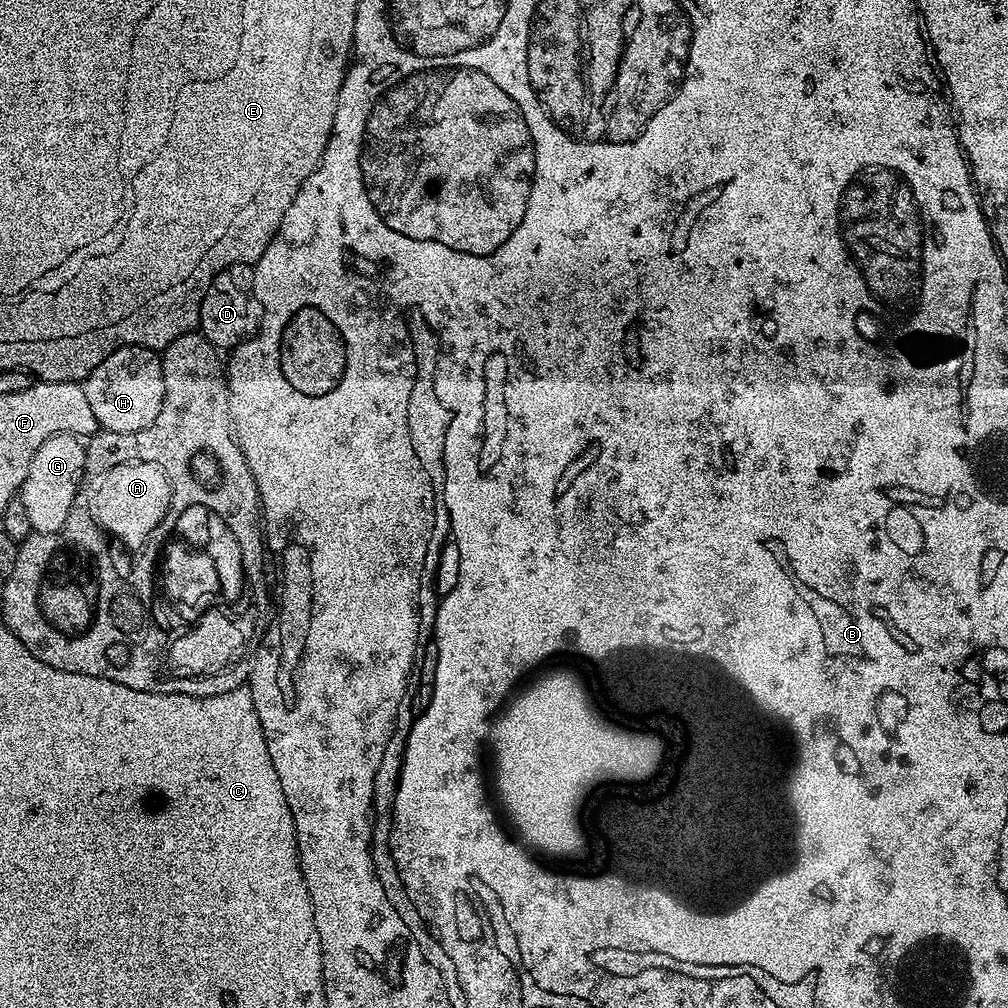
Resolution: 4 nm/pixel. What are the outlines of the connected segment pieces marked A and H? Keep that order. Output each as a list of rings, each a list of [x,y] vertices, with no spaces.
[[[145,460],[119,461],[113,463],[108,471],[104,472],[97,492],[94,496],[93,510],[96,519],[107,535],[114,535],[123,538],[124,541],[134,546],[144,543],[164,520],[168,510],[172,508],[172,488],[168,478],[167,469],[158,466],[157,463],[146,462]]]
[[[139,344],[116,348],[95,367],[82,387],[97,425],[112,433],[138,433],[157,420],[164,405],[165,378],[161,355]]]

